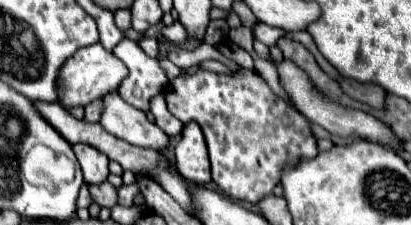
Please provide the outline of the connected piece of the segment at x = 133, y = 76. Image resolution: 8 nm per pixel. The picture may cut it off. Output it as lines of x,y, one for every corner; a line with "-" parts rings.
121,38
121,42
115,46
113,54
123,60
123,64
129,68
127,78
119,86
119,96
127,100
127,104
149,110
151,96
159,94
167,86
167,76
159,66
159,60
147,56
139,42
131,38

